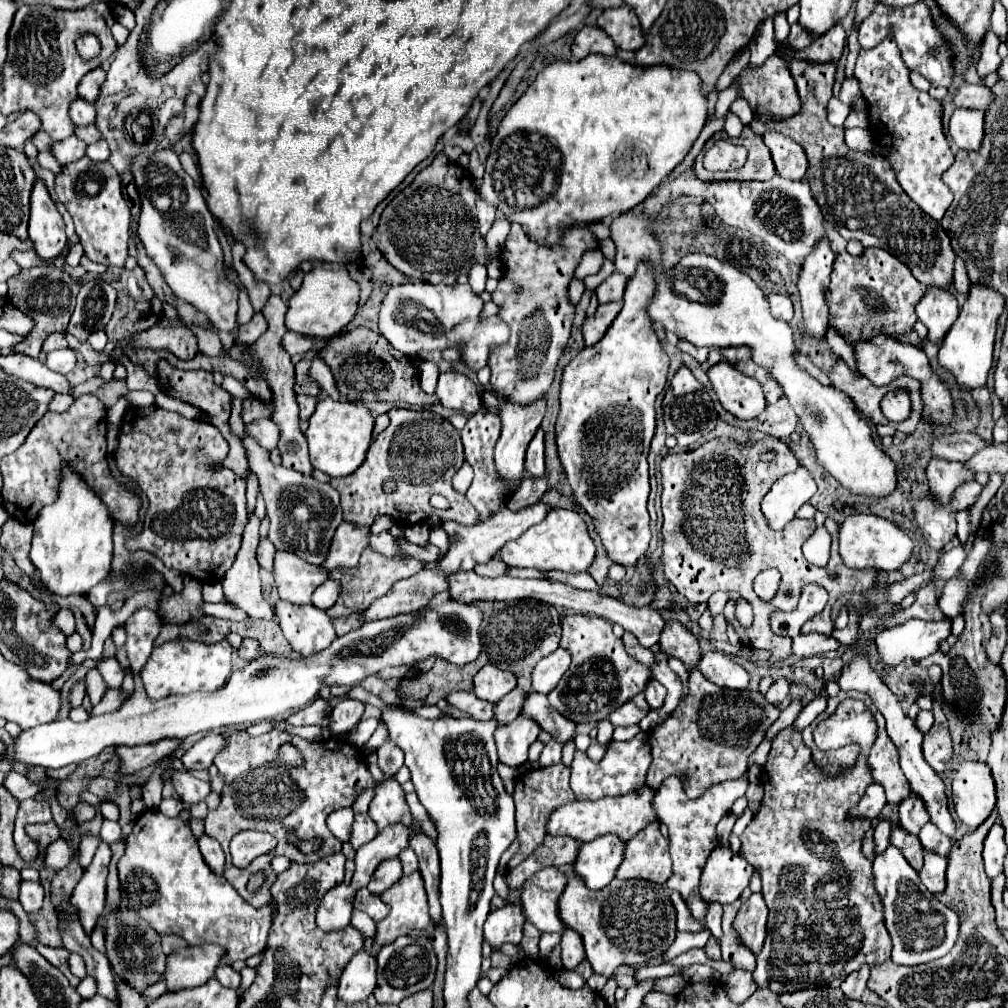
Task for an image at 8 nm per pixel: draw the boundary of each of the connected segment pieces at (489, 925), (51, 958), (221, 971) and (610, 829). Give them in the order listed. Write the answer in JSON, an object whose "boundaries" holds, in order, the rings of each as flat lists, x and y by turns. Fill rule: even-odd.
{"boundaries":[[[505,905,497,911,491,911,483,925,483,941,493,949,503,943,519,943,523,937,523,911,519,905]],[[37,943,35,945,35,949,53,965,53,967,57,967,67,979,69,979,69,983,73,985,73,987,77,987,79,985,79,979,77,977,73,977,71,975,71,971,69,971,69,965,67,965,67,959,69,959,69,951,65,951,65,949,53,949,53,947,47,947,47,945,43,945,43,943]],[[219,965,217,971,215,971,215,977,223,987,229,987,229,989,237,989,239,983,241,983,239,973,233,971,229,965]],[[643,787,635,793,621,795,621,797,603,797,599,801,573,801,551,813,547,831,549,835,567,835,583,843,609,833,617,835,621,841,629,841,633,835,641,831,641,827,645,827,645,823,649,823,649,819,657,819,651,805,653,795,655,791,651,787]]]}

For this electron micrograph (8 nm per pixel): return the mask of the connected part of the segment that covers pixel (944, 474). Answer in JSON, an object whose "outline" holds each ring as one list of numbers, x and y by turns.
{"outline":[[933,457,927,465,927,479,929,479,931,493,941,503,947,503,951,499,953,491,961,483,965,483,973,477,975,475,969,469,965,469,963,463,957,463,957,461,947,461,947,459]]}

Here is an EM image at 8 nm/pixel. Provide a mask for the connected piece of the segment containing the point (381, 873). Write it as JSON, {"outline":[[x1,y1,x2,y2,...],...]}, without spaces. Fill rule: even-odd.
{"outline":[[389,859,389,861,381,863,381,867,377,867,377,871,373,873,373,879,369,881,367,889,373,895,381,895,385,889,395,885,399,879,401,879,401,861]]}

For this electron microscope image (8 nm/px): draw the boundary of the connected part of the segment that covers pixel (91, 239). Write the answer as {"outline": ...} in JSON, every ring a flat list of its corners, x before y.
{"outline":[[81,157,75,163,63,165,61,173,55,175,55,193,75,221,75,233,81,239,85,257,95,263,123,267,129,255,127,241,131,211,121,195,119,173,111,167,111,163,95,163,89,157]]}

